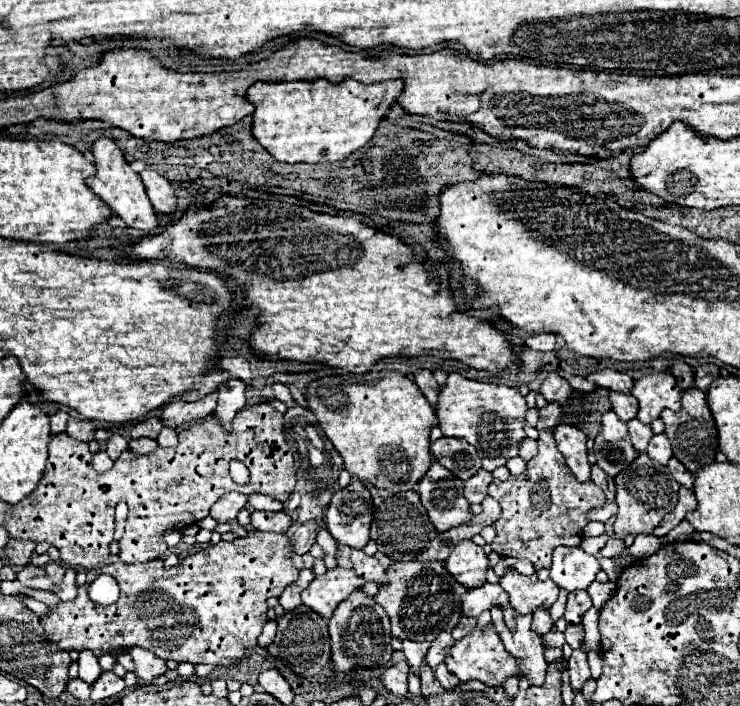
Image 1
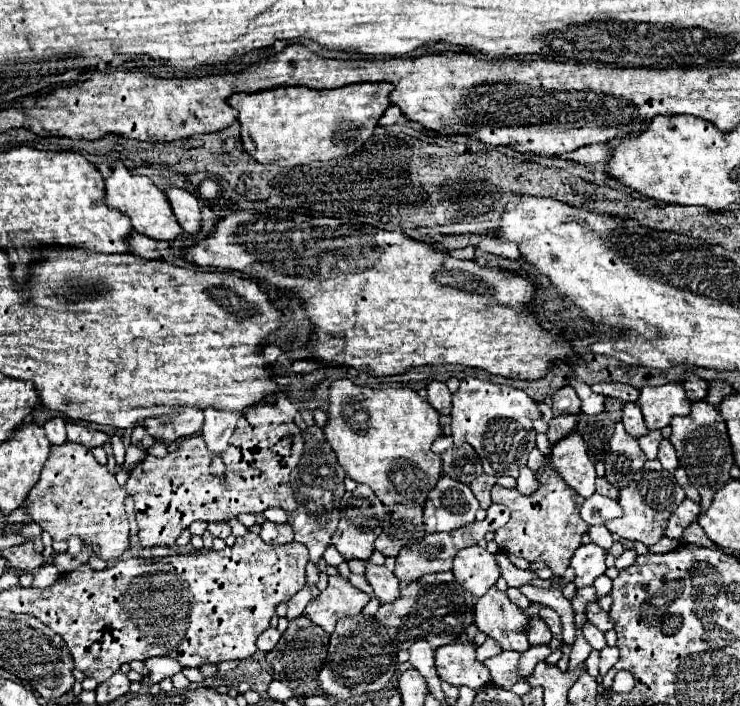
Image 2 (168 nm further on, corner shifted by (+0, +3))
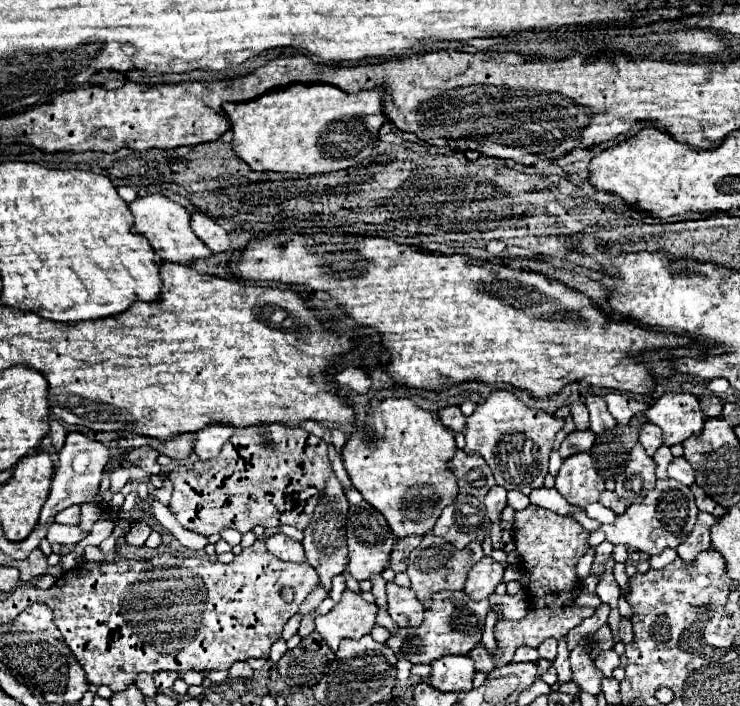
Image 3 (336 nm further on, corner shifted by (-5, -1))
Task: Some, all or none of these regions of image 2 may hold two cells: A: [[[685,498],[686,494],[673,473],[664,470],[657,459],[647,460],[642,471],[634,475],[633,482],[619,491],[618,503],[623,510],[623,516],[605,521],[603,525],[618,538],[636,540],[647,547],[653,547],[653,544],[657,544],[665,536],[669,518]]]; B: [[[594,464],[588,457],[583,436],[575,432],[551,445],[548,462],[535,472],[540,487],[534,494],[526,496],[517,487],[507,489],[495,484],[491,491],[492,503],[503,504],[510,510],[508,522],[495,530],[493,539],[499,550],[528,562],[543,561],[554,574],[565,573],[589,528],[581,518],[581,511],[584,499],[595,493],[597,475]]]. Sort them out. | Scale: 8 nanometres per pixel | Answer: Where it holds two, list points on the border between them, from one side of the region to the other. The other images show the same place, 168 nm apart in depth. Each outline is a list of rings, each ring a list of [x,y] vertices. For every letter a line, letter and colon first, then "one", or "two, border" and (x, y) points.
A: one
B: two, border (548, 461), (559, 477), (572, 490), (584, 498)

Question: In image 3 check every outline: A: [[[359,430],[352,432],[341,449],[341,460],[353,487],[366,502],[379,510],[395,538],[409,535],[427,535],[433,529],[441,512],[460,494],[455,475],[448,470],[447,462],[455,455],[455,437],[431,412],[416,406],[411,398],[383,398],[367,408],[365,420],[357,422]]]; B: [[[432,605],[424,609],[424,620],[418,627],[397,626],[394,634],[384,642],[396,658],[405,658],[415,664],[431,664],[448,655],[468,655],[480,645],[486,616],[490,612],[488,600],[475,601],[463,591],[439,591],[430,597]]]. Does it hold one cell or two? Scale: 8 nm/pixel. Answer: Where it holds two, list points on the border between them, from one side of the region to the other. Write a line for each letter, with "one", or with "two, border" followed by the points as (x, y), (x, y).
A: one
B: one

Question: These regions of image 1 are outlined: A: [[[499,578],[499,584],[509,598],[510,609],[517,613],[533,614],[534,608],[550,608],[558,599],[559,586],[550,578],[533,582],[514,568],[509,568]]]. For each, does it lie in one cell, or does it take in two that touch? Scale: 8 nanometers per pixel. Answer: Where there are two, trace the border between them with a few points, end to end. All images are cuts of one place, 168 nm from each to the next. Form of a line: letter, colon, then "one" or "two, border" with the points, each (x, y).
A: one

